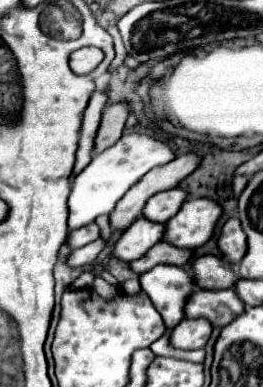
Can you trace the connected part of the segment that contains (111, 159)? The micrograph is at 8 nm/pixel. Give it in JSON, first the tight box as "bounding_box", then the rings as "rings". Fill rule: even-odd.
{"bounding_box":[69,134,175,228],"rings":[[[127,134],[111,148],[93,156],[89,166],[85,166],[75,178],[69,196],[69,228],[81,228],[93,222],[101,214],[109,214],[121,196],[139,182],[151,168],[163,166],[175,158],[173,150],[163,142],[145,134]]]}

